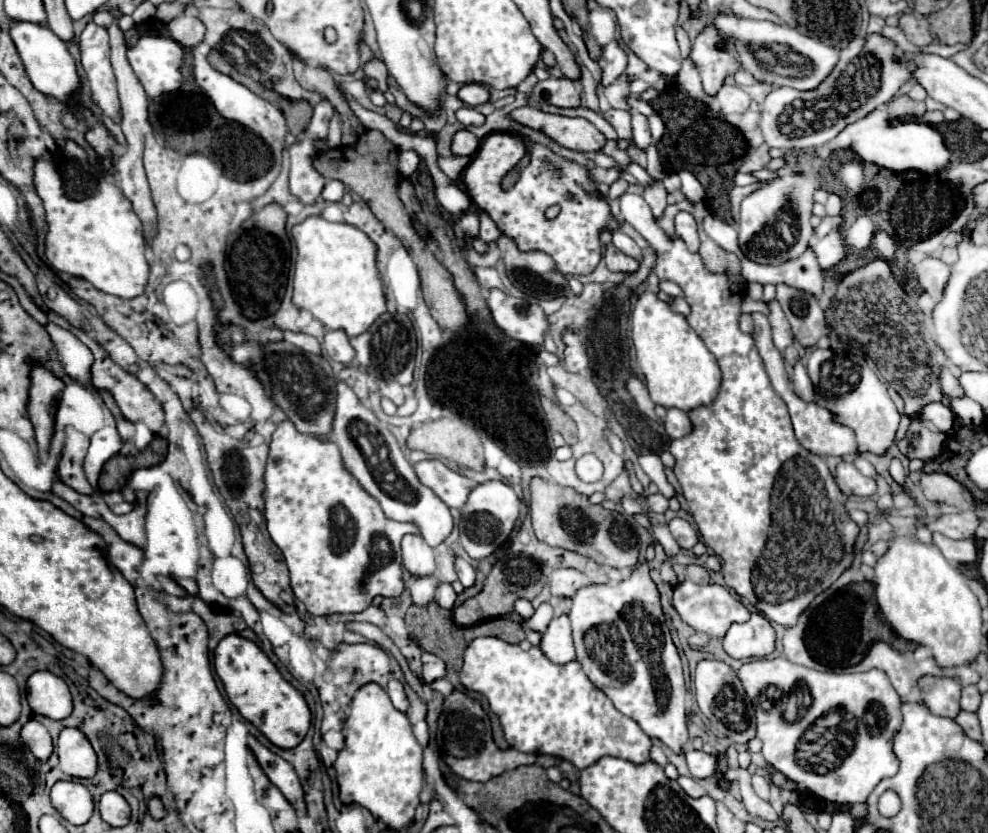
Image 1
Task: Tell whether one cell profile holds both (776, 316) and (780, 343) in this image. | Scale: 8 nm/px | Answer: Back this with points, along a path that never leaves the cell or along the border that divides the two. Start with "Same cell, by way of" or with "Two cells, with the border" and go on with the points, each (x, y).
Same cell, by way of (780, 330)

